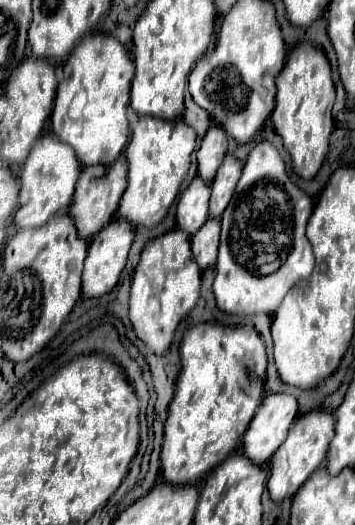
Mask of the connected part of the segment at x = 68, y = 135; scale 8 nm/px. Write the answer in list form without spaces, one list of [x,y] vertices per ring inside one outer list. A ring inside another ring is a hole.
[[[91,34],[83,36],[81,44],[73,48],[69,60],[63,62],[63,80],[57,88],[55,106],[51,112],[51,130],[59,136],[61,142],[69,144],[83,166],[93,166],[101,162],[113,162],[119,152],[129,144],[131,132],[127,124],[127,104],[129,104],[129,88],[133,80],[133,58],[129,50],[111,34]]]

